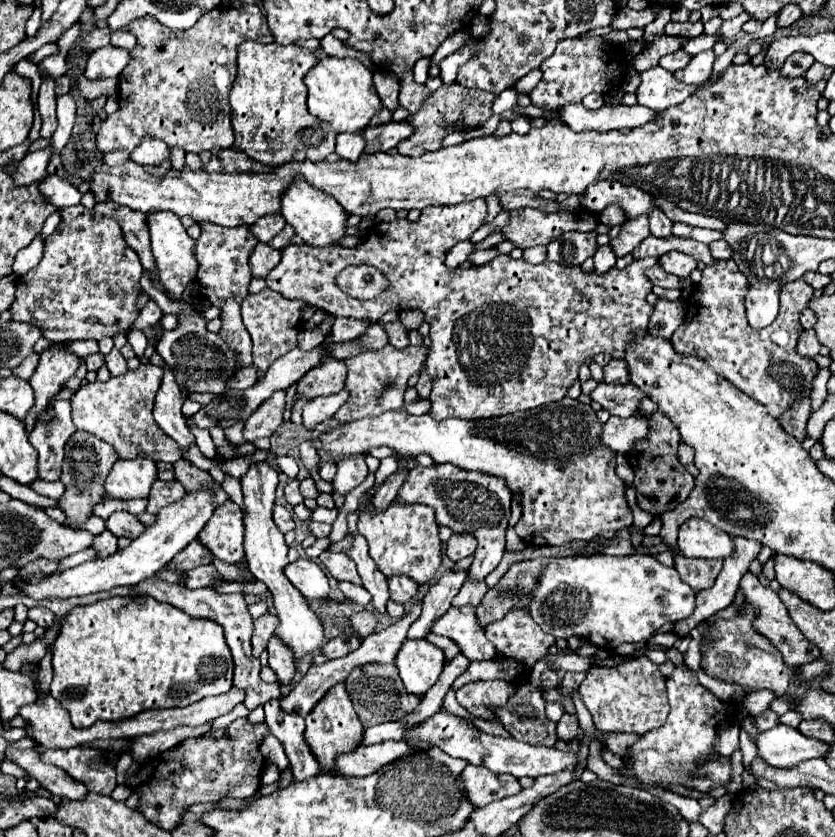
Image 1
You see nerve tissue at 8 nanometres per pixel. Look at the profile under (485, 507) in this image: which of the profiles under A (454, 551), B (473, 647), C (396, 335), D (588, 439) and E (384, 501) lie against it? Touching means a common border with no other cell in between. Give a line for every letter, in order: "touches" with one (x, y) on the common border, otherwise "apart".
A: touches (474, 538)
B: apart
C: apart
D: touches (479, 471)
E: touches (400, 487)

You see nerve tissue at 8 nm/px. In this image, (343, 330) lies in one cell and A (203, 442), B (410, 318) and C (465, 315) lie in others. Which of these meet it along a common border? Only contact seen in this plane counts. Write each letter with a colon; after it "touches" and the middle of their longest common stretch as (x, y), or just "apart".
A: apart
B: apart
C: touches (354, 318)

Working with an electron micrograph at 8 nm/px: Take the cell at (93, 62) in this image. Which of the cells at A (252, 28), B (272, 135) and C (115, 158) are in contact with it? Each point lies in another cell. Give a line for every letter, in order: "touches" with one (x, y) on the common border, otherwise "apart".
A: touches (126, 65)
B: apart
C: apart

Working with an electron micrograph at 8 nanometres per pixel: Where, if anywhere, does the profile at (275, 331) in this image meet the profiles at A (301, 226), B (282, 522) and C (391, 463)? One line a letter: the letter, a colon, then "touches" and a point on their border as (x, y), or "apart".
A: apart
B: apart
C: apart

